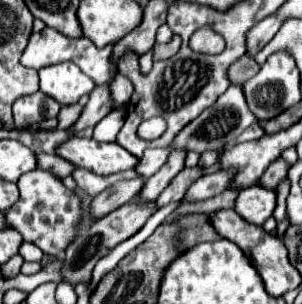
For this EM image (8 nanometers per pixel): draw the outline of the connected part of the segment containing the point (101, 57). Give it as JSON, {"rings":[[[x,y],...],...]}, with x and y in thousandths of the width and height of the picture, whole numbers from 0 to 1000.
{"rings":[[[146,89],[132,109],[106,109],[79,174],[73,174],[73,194],[66,207],[79,220],[106,220],[106,227],[139,227],[139,220],[159,220],[159,214],[185,214],[185,207],[205,207],[205,201],[245,201],[285,247],[298,247],[318,280],[331,273],[351,273],[371,247],[377,247],[377,220],[364,207],[364,174],[371,174],[371,155],[377,148],[351,148],[351,161],[325,161],[298,128],[272,122],[272,128],[225,128],[212,122],[205,109],[192,109],[185,95],[172,89]]]}

